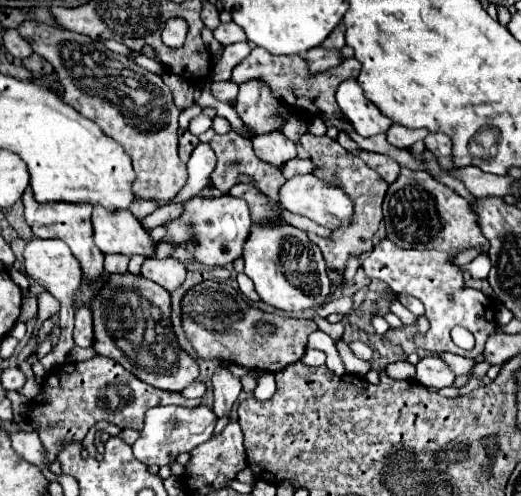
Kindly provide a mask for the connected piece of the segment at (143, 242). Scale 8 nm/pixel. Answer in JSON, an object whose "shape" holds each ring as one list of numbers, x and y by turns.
{"shape":[[93,209,95,245,103,253,121,255,143,255,153,257,157,243,149,237,143,225,133,217,131,211,107,213,105,209]]}

